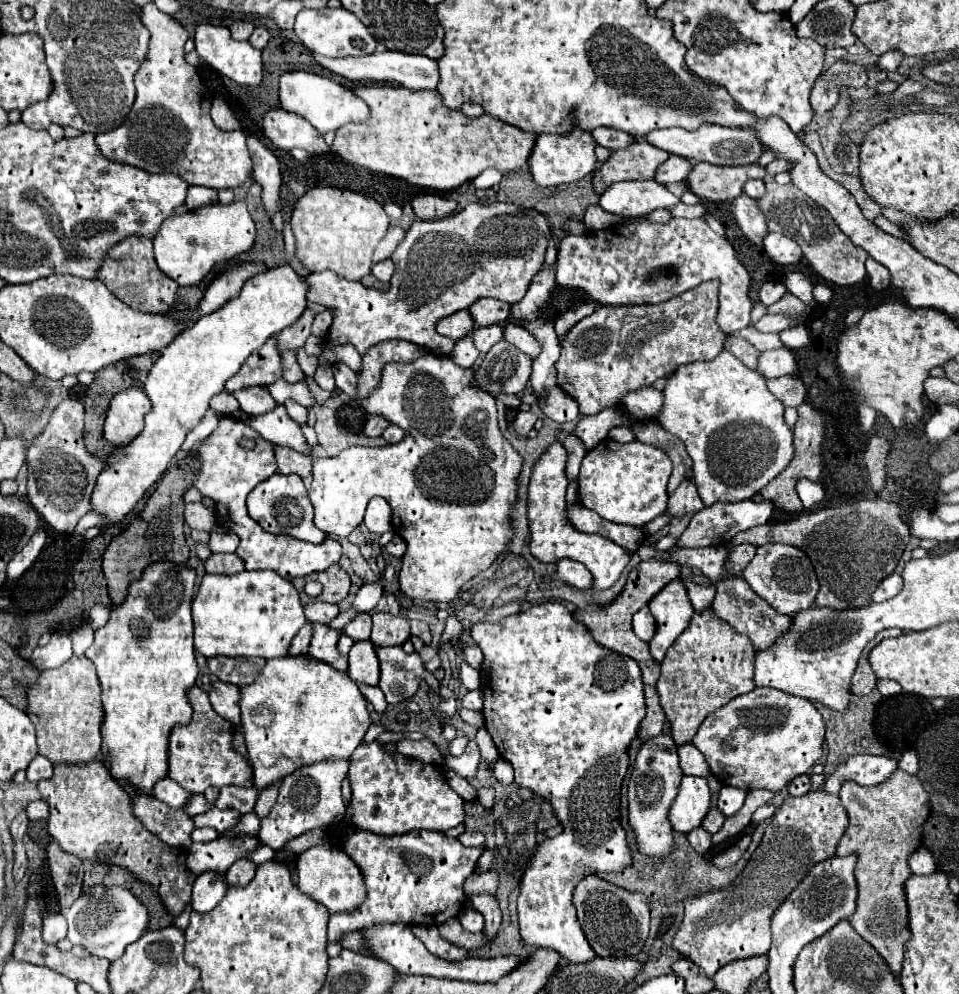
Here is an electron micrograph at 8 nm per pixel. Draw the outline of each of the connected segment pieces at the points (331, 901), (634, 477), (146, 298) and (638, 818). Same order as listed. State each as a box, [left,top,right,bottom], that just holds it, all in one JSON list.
[[296,844,366,912],[578,440,672,528],[98,236,178,314],[628,734,684,856]]

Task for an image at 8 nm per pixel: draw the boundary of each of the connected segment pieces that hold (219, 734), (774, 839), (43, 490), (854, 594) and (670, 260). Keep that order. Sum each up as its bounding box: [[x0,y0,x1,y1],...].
[[170,686,252,794],[672,790,848,978],[28,400,106,534],[724,500,910,608],[558,218,750,334]]

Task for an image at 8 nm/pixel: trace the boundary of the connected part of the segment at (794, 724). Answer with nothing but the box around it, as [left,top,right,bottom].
[692,688,824,792]

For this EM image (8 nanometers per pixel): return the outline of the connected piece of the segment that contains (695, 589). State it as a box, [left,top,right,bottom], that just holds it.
[682,576,716,610]

